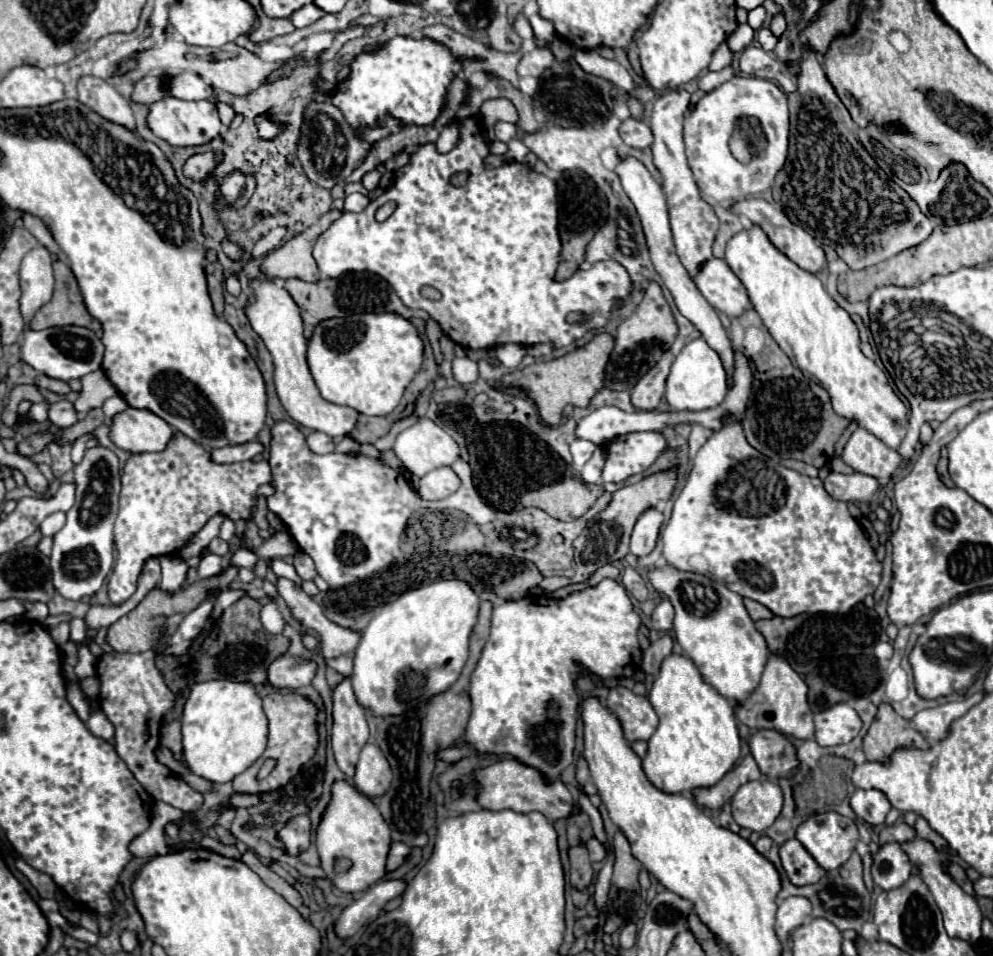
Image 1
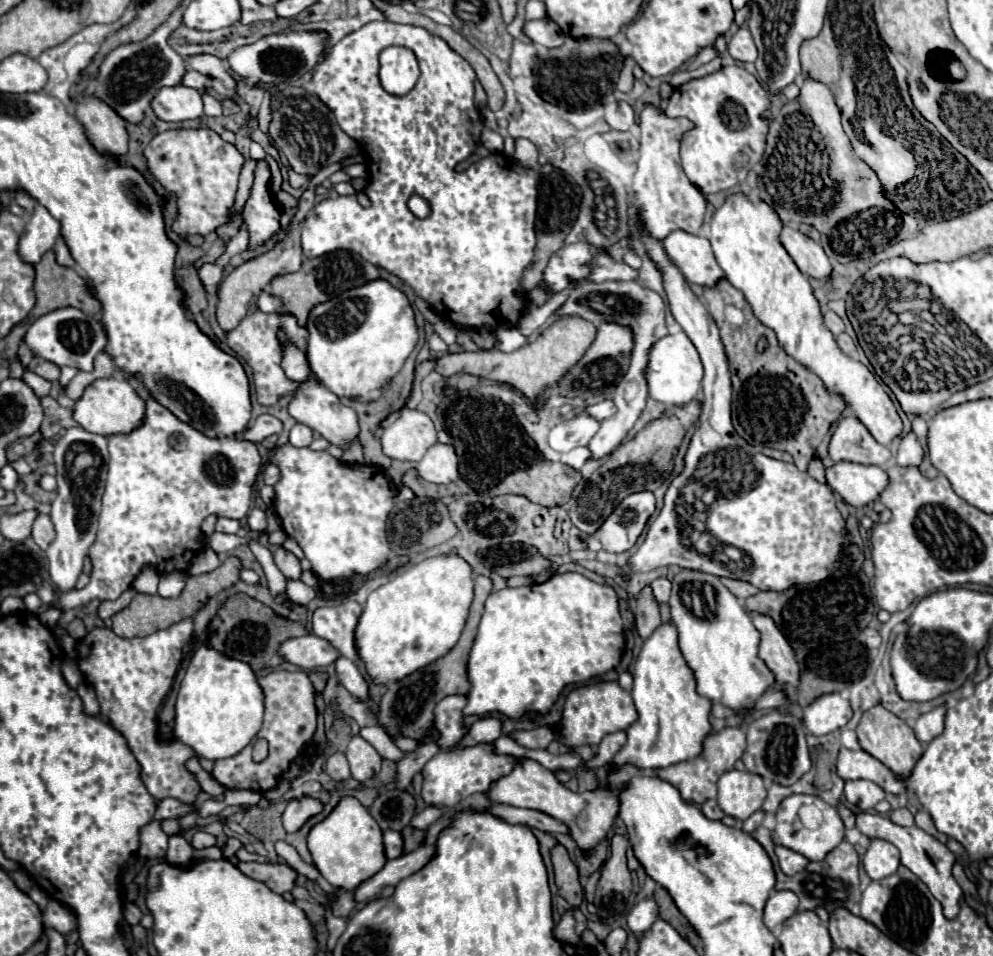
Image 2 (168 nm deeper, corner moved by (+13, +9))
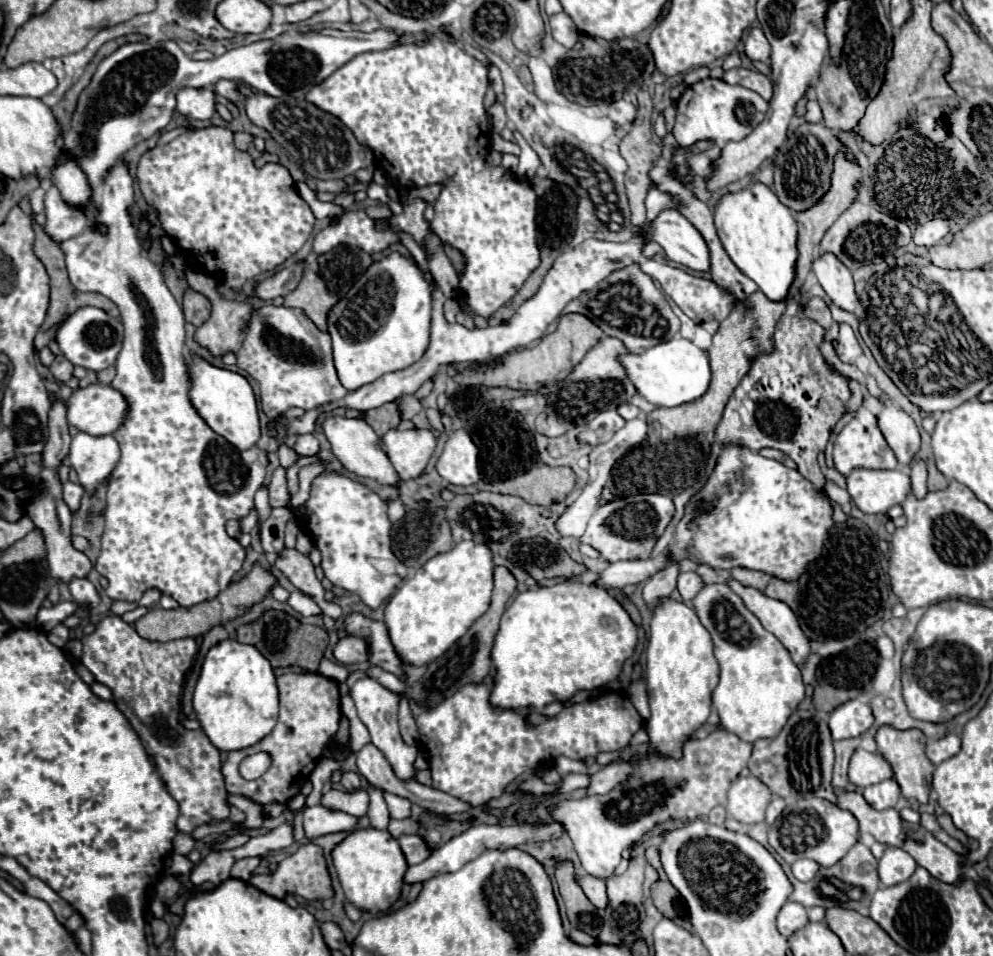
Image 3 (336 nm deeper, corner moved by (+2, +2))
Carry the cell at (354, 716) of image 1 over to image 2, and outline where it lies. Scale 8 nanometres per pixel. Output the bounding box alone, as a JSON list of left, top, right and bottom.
[326,752,350,782]

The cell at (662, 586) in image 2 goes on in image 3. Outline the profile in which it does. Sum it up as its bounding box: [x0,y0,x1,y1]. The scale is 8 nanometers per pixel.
[677,571,705,603]

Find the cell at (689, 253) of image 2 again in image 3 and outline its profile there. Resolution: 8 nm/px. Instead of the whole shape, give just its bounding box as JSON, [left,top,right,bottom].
[649,209,709,273]

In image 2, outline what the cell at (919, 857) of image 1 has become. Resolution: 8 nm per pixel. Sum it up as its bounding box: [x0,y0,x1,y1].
[856,812,962,920]

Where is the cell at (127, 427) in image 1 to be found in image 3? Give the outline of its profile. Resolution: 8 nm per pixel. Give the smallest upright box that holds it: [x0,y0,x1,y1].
[65,385,127,435]

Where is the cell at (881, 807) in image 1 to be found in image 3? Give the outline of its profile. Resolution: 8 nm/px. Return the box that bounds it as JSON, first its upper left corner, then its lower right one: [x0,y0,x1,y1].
[863,779,901,809]

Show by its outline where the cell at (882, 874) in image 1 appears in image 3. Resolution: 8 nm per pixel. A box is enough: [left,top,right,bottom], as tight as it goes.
[879,847,917,887]

